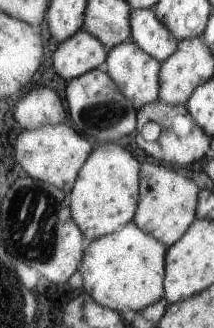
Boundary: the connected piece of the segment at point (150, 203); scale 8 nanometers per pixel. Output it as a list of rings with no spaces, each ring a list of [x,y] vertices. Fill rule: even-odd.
[[[144,163],[141,170],[141,203],[138,203],[134,224],[160,240],[167,249],[174,246],[194,223],[194,209],[198,200],[198,185],[178,171],[154,163]]]

